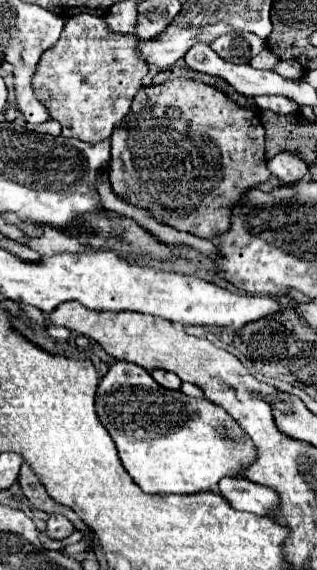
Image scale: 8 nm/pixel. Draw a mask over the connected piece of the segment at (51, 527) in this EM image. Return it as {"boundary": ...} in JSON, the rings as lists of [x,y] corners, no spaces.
{"boundary":[[[53,514],[49,520],[47,520],[47,534],[51,538],[57,538],[57,540],[63,540],[67,538],[69,534],[75,532],[75,524],[69,522],[69,518],[65,518],[63,514]]]}

